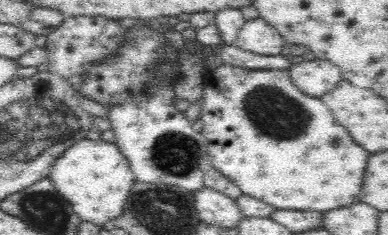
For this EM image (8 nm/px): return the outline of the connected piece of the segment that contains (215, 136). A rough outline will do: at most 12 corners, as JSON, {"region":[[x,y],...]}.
{"region":[[286,69],[205,77],[212,167],[276,210],[356,203],[368,153]]}

